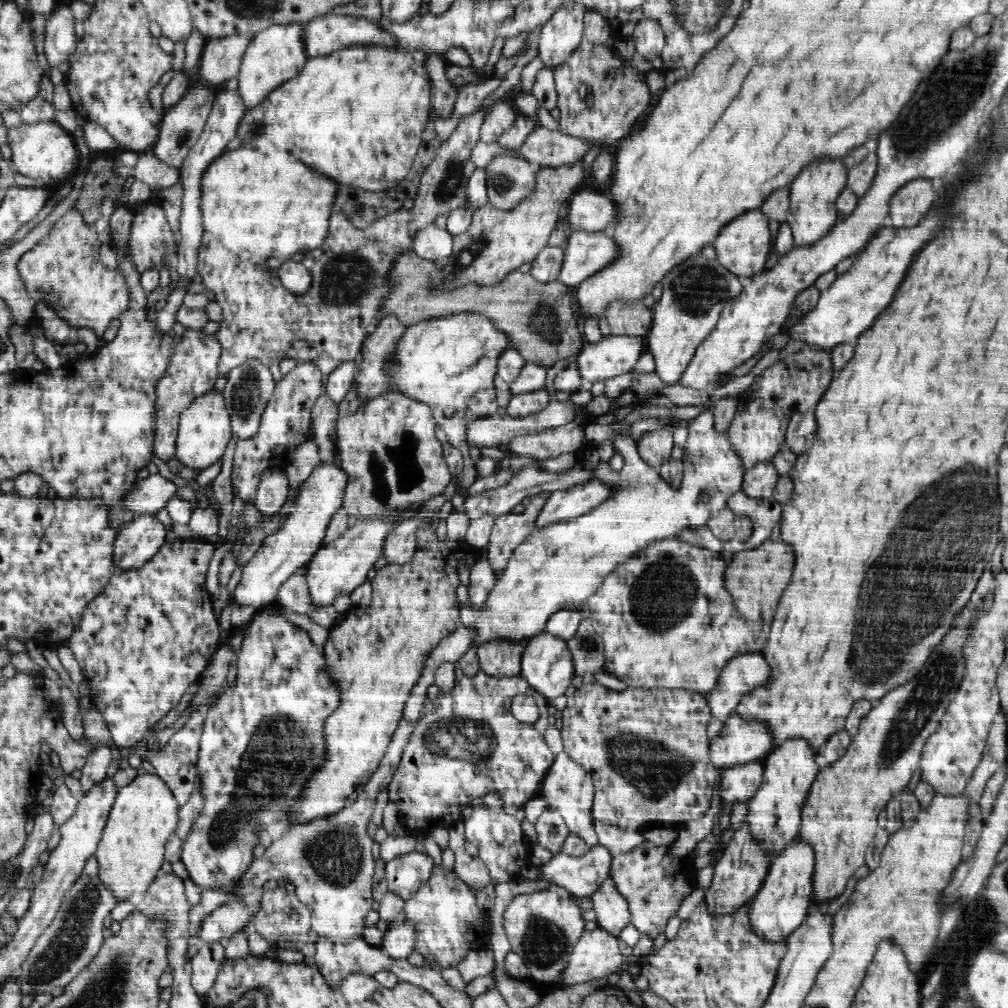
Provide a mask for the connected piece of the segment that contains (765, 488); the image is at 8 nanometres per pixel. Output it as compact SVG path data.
M762 461L744 473L742 490L753 499L763 499L773 494L778 471L772 461Z

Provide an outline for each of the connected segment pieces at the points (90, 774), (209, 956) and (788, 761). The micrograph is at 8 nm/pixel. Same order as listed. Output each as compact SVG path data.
M92 742L92 754L88 756L86 764L82 767L82 776L79 778L82 785L81 795L86 795L91 789L94 789L98 783L106 779L106 769L116 753L113 752L114 747L110 748L104 743Z
M219 942L201 943L198 952L191 958L191 983L196 994L204 996L214 986L224 957L225 949Z
M793 737L792 740L784 741L784 744L780 744L778 748L764 757L764 782L760 784L757 794L747 802L745 821L751 836L755 840L759 840L763 844L763 848L771 852L771 856L778 856L788 844L792 844L798 838L801 812L803 811L804 803L808 800L808 794L812 790L812 782L814 782L819 771L815 759L818 754L819 752L815 752L814 748L811 748L811 744L808 744L808 741L804 740L803 737Z

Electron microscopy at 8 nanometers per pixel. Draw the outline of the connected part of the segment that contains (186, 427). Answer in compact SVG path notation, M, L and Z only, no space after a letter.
M215 389L204 394L179 416L178 432L176 437L176 459L184 466L202 471L222 459L228 441L232 438L231 413L227 409L222 393Z

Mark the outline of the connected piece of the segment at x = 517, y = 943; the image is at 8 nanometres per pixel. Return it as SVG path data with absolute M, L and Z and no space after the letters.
M552 884L531 894L518 894L502 914L505 934L514 951L524 961L533 984L555 983L567 967L574 945L590 925L582 919L580 909L570 901L571 892Z

